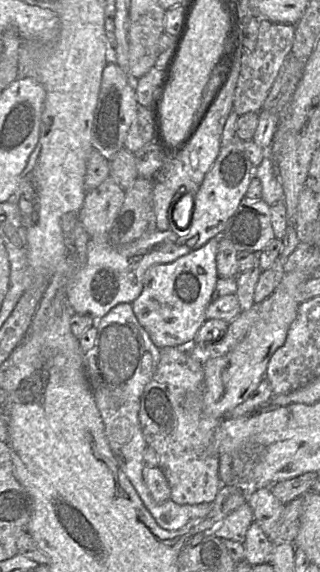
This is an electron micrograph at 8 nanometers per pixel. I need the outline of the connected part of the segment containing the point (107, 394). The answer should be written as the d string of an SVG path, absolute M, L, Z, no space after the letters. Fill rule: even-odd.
M130 303L116 305L98 319L95 325L97 336L93 347L85 354L85 375L104 423L111 451L157 525L167 531L180 530L192 519L203 518L209 514L213 502L178 505L168 499L163 503L156 503L144 482L143 454L147 443L139 422L140 398L157 369L160 349L153 344L148 333L139 324ZM165 515L170 515L172 520L166 522L163 519Z

